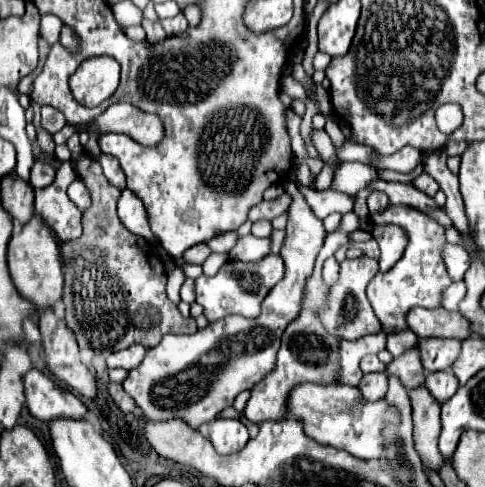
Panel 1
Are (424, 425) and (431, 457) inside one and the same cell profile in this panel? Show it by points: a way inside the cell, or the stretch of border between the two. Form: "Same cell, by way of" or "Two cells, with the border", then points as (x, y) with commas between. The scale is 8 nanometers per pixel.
Same cell, by way of (426, 441)

